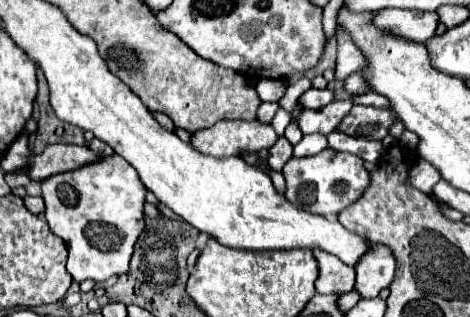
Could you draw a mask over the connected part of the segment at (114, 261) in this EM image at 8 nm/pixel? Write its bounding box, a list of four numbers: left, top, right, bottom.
[42,153,146,283]

